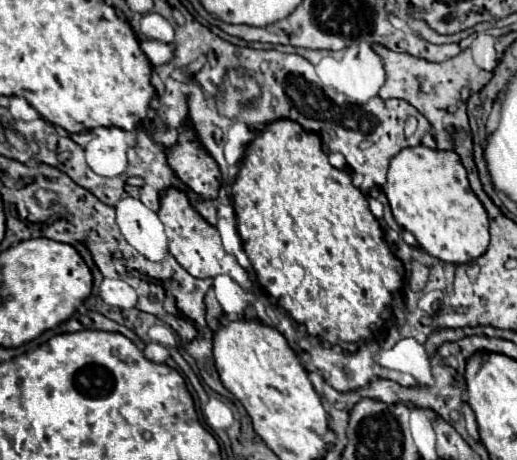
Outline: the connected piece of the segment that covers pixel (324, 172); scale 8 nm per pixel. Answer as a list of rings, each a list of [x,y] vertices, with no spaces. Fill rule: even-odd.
[[[278,119],[278,121],[266,123],[264,129],[254,133],[254,139],[246,147],[246,155],[242,157],[240,169],[238,169],[238,173],[234,177],[234,183],[232,183],[232,201],[234,201],[234,211],[236,211],[236,229],[238,229],[238,235],[242,239],[244,251],[246,251],[250,263],[252,263],[252,269],[256,273],[258,283],[262,285],[264,291],[268,291],[272,297],[278,299],[280,307],[286,313],[290,313],[290,317],[294,317],[298,323],[306,325],[308,335],[320,337],[322,341],[326,341],[330,345],[340,345],[344,351],[356,351],[366,339],[374,337],[374,329],[378,325],[386,325],[386,321],[380,319],[380,313],[382,313],[384,307],[390,307],[392,295],[402,289],[404,267],[402,267],[400,259],[396,259],[396,255],[392,253],[392,249],[386,241],[384,229],[380,227],[378,219],[370,213],[364,193],[358,187],[352,185],[352,177],[346,171],[330,165],[328,155],[322,151],[320,133],[306,131],[304,127],[300,127],[300,123],[296,123],[292,119]]]

